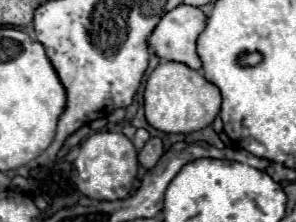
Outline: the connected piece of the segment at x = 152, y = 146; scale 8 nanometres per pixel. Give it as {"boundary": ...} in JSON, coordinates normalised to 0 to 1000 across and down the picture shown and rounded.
{"boundary":[[[514,617],[514,626],[480,662],[480,680],[466,689],[473,743],[480,743],[480,752],[493,752],[493,761],[520,752],[547,689],[554,689],[554,671],[547,671],[547,635],[541,635],[534,617]]]}

